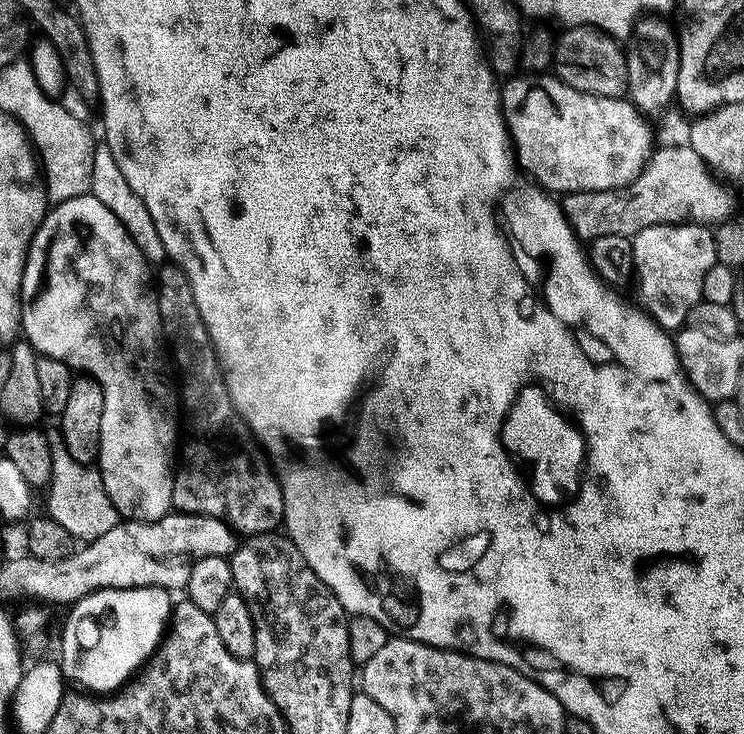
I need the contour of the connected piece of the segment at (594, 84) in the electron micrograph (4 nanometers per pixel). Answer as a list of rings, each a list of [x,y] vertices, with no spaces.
[[[588,24],[568,26],[563,31],[560,37],[555,37],[552,50],[550,68],[555,76],[566,86],[582,90],[582,94],[623,97],[628,90],[628,57],[621,41]]]

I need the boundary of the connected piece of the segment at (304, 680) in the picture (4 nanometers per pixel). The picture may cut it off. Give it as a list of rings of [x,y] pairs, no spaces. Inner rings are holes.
[[[255,533],[239,545],[230,559],[233,585],[251,606],[255,622],[255,654],[252,660],[261,669],[261,678],[268,678],[268,674],[278,674],[284,680],[290,678],[294,680],[296,690],[286,692],[286,696],[298,694],[302,698],[302,694],[306,694],[308,700],[314,698],[316,704],[322,700],[322,706],[338,706],[346,700],[348,712],[344,712],[344,716],[349,716],[350,702],[355,696],[352,680],[354,684],[356,672],[350,654],[350,618],[337,596],[312,571],[296,543],[285,533]]]

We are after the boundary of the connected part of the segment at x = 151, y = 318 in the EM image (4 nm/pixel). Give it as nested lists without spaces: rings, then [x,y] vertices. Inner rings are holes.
[[[85,194],[78,198],[70,198],[66,202],[55,205],[45,215],[40,228],[32,236],[32,245],[28,247],[28,257],[24,263],[24,284],[20,287],[20,322],[23,339],[27,340],[41,356],[58,358],[66,362],[68,367],[80,374],[87,374],[102,386],[104,404],[102,412],[102,430],[100,431],[100,455],[98,468],[104,480],[104,489],[115,506],[117,513],[125,521],[140,520],[150,523],[152,520],[162,519],[173,511],[172,506],[172,478],[174,475],[174,461],[178,456],[178,436],[176,440],[176,420],[178,424],[178,396],[172,393],[168,385],[168,376],[164,373],[164,356],[160,353],[162,344],[162,329],[160,326],[160,311],[156,301],[153,281],[150,279],[150,264],[144,260],[142,251],[135,245],[126,226],[111,213],[110,209],[93,194]]]

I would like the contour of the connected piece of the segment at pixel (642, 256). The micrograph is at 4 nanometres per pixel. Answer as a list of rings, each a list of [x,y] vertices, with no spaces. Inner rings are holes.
[[[696,223],[654,225],[632,236],[631,242],[634,285],[640,295],[639,307],[665,330],[685,327],[693,306],[702,299],[702,278],[706,278],[706,270],[717,264],[713,229]]]

